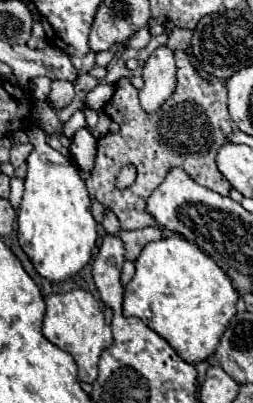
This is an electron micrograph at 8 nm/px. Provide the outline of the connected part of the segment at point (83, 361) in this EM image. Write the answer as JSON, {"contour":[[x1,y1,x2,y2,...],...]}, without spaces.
{"contour":[[72,289,66,293,50,293,44,297,44,301,46,301,46,315,42,325,44,337,74,357,78,365,80,381,92,383,98,375,98,357,102,349,112,345,112,331,110,327,106,327,100,303,92,297,92,293,84,289]]}

